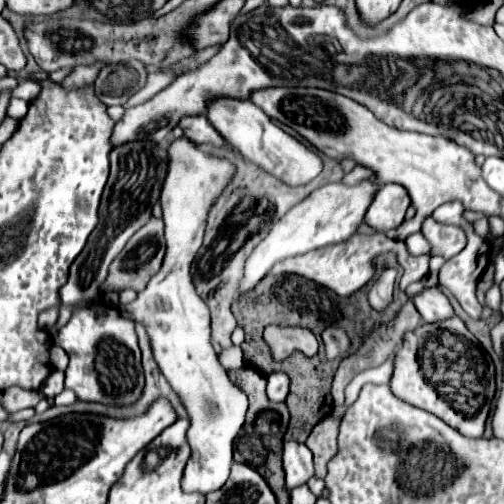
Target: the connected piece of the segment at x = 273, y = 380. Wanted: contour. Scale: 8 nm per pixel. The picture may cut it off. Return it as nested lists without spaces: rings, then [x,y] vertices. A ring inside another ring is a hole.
[[[271,373],[267,377],[267,397],[271,401],[285,401],[287,393],[289,393],[287,373]]]

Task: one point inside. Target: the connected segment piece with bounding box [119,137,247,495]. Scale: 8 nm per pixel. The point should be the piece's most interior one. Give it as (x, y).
(177, 320)

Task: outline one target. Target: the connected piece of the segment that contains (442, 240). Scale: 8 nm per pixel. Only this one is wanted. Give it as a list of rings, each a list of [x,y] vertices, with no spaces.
[[[433,219],[433,245],[431,251],[435,255],[441,255],[445,259],[457,255],[465,245],[463,229],[453,227],[453,225],[443,225]]]

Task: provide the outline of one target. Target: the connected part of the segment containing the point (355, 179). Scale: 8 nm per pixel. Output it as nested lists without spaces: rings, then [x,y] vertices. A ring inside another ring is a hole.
[[[357,165],[351,173],[347,173],[347,175],[343,177],[343,183],[345,183],[345,185],[357,185],[357,183],[369,181],[369,179],[373,179],[373,171],[369,171],[367,167]]]

